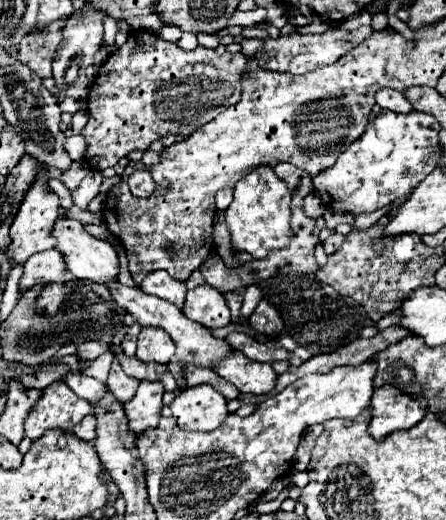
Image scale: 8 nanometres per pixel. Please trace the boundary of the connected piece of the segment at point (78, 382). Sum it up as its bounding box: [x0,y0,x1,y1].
[65,374,107,406]

